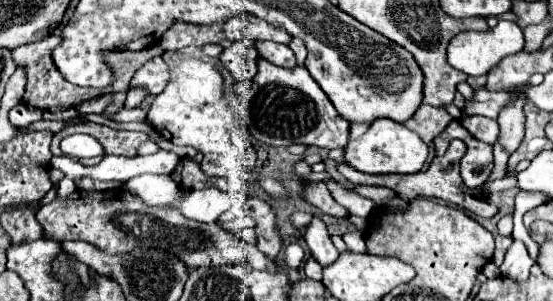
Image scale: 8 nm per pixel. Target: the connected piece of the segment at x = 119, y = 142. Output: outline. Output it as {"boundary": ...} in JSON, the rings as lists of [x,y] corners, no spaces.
{"boundary":[[[86,122],[86,124],[68,126],[62,132],[54,134],[54,138],[52,138],[52,155],[63,156],[63,152],[60,150],[60,140],[62,138],[66,138],[70,134],[83,134],[83,132],[94,136],[103,145],[104,154],[118,154],[118,156],[136,156],[140,144],[144,144],[148,140],[146,132],[114,130],[114,128],[106,126],[106,124]]]}

